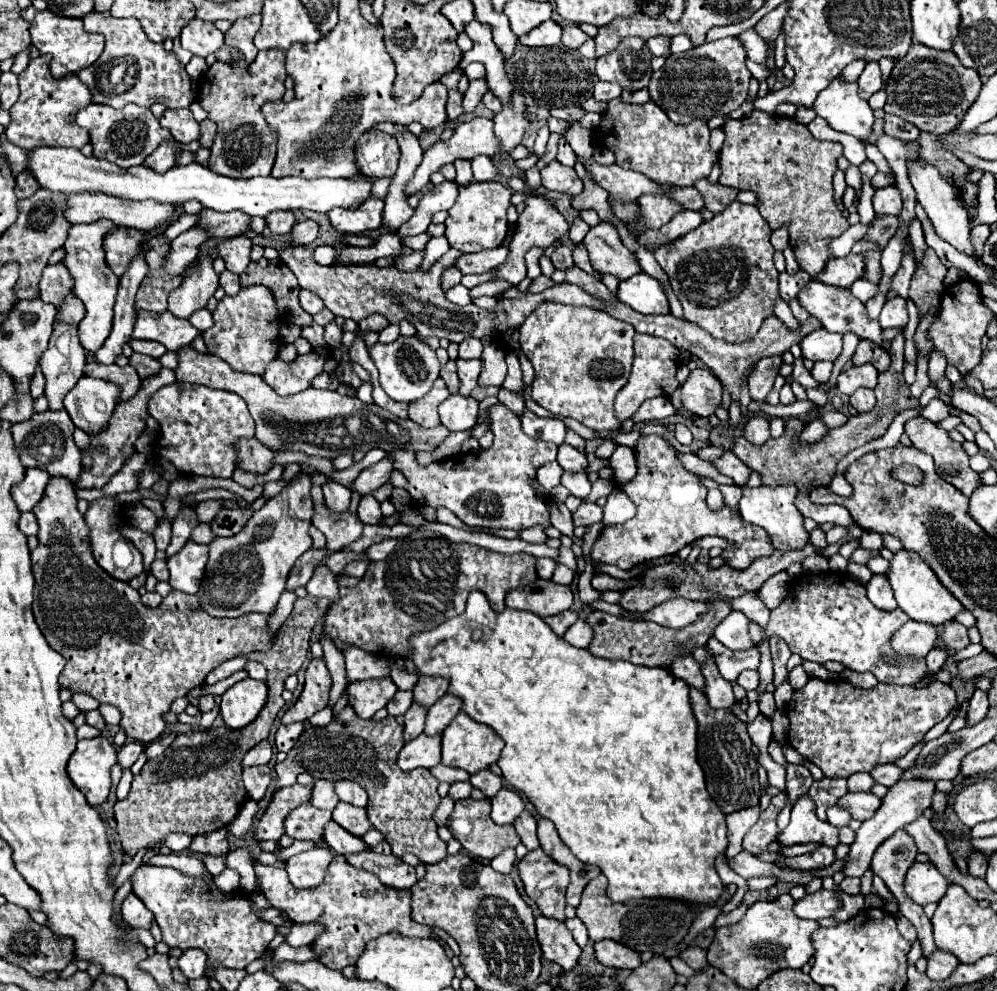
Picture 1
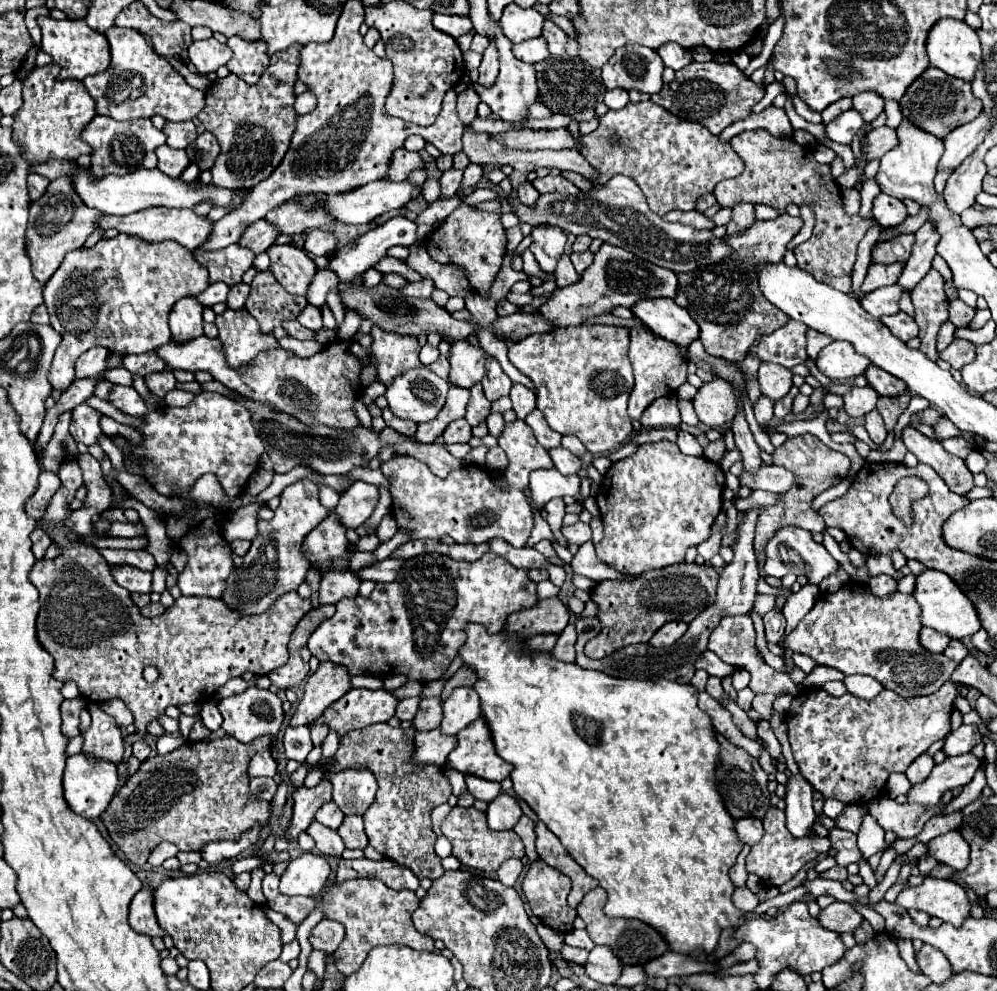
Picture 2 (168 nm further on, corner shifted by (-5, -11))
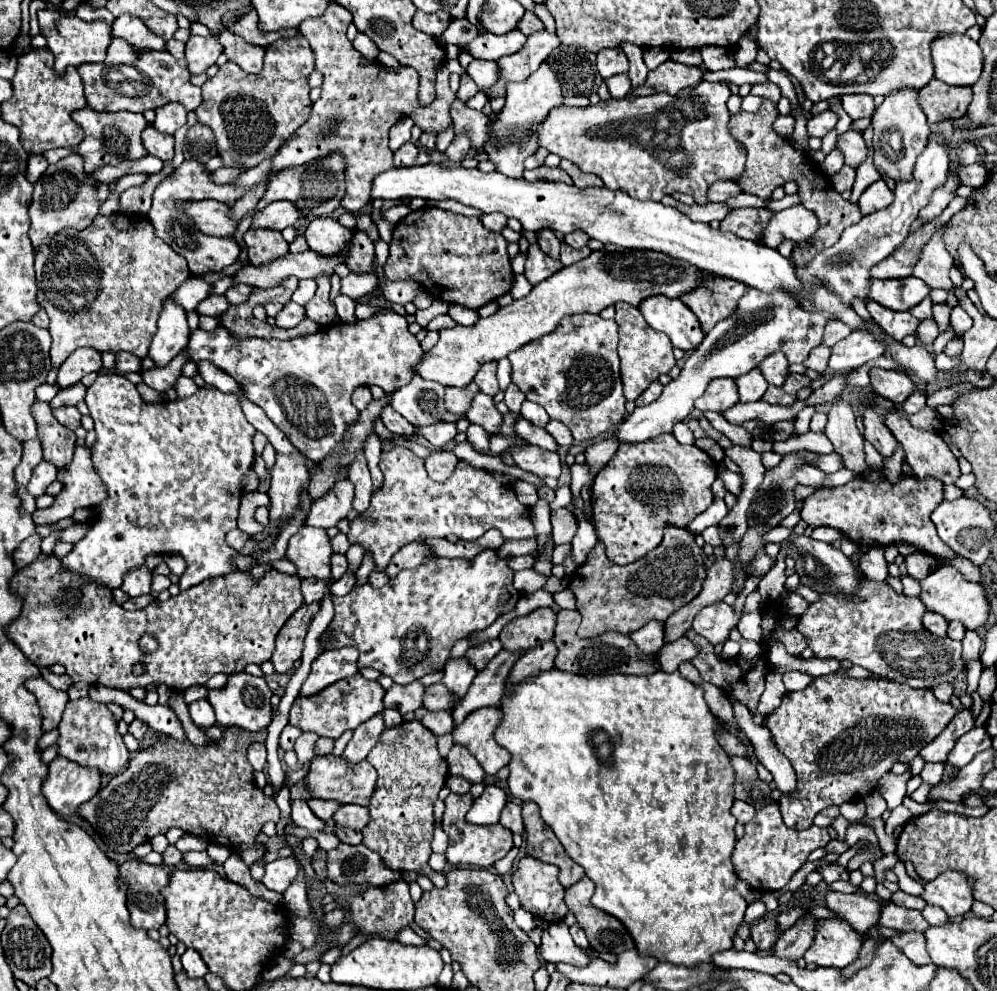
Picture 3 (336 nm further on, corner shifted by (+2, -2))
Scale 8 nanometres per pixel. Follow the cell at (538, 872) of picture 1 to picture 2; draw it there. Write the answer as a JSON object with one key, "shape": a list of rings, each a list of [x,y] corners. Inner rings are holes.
{"shape":[[[541,859],[531,863],[523,879],[523,893],[533,915],[547,927],[553,927],[561,933],[573,931],[573,921],[577,917],[577,913],[567,905],[569,891],[571,879]]]}

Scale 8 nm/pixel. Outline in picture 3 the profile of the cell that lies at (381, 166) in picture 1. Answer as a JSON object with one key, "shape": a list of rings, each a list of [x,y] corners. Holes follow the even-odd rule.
{"shape":[[[406,142],[400,150],[394,152],[394,166],[420,166],[428,162],[430,162],[430,154],[420,150],[412,142]]]}

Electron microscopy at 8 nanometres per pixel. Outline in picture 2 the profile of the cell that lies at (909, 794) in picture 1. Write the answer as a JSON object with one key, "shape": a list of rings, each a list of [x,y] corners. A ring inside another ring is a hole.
{"shape":[[[971,753],[947,757],[943,763],[933,767],[931,775],[923,783],[917,783],[909,789],[907,801],[919,803],[923,807],[935,807],[945,791],[955,789],[957,785],[967,785],[973,779],[979,763],[981,761]]]}

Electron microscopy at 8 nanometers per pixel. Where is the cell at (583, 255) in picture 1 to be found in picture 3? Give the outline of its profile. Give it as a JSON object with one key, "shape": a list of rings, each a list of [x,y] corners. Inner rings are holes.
{"shape":[[[562,242],[562,250],[560,250],[560,262],[562,262],[564,266],[570,266],[570,264],[574,264],[574,262],[584,260],[588,254],[590,254],[590,248],[588,248],[588,246],[584,246],[582,250],[572,250],[572,248],[570,248],[566,242]]]}

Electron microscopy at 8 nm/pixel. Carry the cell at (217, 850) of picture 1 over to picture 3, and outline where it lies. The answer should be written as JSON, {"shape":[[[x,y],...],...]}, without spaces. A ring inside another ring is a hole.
{"shape":[[[168,846],[162,852],[162,858],[164,858],[164,866],[176,866],[182,862],[182,852],[176,846]]]}

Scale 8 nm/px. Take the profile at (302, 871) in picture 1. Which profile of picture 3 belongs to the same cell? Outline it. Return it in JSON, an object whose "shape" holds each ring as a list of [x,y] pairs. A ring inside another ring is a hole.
{"shape":[[[294,856],[278,858],[278,860],[266,864],[266,872],[262,876],[262,884],[268,890],[284,894],[286,888],[290,886],[290,882],[296,878],[296,874],[298,874],[298,860]]]}

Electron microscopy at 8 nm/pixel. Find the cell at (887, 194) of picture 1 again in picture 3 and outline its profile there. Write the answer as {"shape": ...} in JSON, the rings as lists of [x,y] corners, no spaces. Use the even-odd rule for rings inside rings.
{"shape":[[[878,180],[878,182],[870,184],[870,186],[862,192],[862,196],[860,196],[860,200],[858,200],[858,208],[862,210],[862,214],[872,214],[872,212],[876,212],[876,210],[882,210],[882,208],[890,206],[892,200],[894,200],[892,190],[886,186],[884,180]]]}

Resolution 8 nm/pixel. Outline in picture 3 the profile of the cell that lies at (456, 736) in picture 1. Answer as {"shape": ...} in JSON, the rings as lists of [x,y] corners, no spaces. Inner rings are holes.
{"shape":[[[480,708],[468,714],[468,718],[452,732],[454,742],[466,746],[486,774],[496,774],[510,762],[508,750],[500,748],[494,738],[498,724],[500,708]]]}

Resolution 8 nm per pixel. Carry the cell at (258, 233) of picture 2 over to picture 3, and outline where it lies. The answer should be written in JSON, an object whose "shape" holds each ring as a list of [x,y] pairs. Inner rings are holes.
{"shape":[[[272,202],[264,210],[256,212],[252,228],[272,228],[272,230],[284,230],[288,226],[294,226],[304,214],[292,206],[292,202]]]}

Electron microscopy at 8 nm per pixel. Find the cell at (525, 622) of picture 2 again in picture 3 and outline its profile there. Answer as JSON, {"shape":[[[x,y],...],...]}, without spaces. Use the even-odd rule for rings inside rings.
{"shape":[[[538,608],[528,616],[514,618],[512,622],[508,622],[498,638],[502,640],[504,650],[520,650],[520,654],[524,654],[536,648],[540,642],[552,640],[554,626],[556,612],[552,608]]]}

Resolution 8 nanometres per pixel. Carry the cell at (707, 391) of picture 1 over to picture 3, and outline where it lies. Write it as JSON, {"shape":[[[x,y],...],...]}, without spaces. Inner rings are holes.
{"shape":[[[720,378],[720,380],[712,380],[706,388],[706,392],[696,400],[696,408],[706,412],[724,412],[728,408],[732,408],[738,402],[738,390],[736,390],[736,382],[732,378]]]}

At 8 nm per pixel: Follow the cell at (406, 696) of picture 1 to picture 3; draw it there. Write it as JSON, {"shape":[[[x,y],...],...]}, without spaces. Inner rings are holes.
{"shape":[[[418,680],[410,682],[406,686],[394,684],[384,694],[384,708],[398,710],[402,716],[408,714],[408,712],[414,712],[414,710],[418,710],[422,706],[424,690],[426,690],[426,686],[422,682],[418,682]]]}

